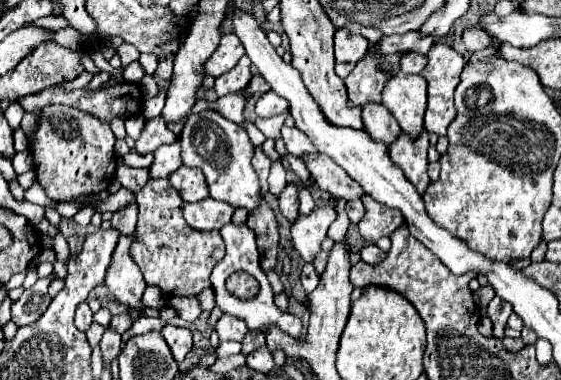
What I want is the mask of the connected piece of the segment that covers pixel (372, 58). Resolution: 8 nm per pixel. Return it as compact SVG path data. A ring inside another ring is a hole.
M371 45L367 55L361 61L357 61L355 69L345 79L351 107L355 105L363 109L367 103L381 103L381 91L387 79L391 79L391 75L383 73L381 69L379 61L383 61L383 57L385 55L379 55L379 51Z

